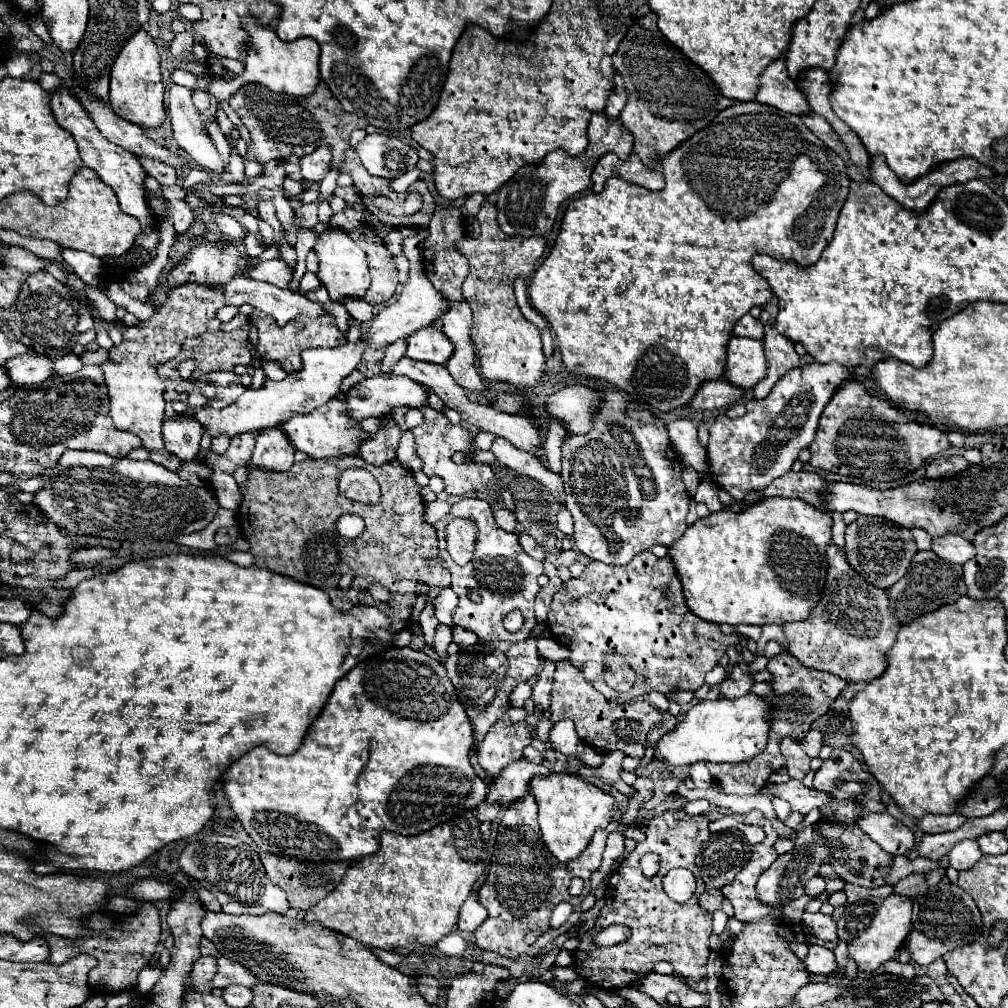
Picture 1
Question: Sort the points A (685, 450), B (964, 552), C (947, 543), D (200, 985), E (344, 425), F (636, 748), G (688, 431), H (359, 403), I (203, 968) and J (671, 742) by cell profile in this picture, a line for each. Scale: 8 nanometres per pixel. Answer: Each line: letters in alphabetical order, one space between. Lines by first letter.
A G
B C
D I
E
F
H
J

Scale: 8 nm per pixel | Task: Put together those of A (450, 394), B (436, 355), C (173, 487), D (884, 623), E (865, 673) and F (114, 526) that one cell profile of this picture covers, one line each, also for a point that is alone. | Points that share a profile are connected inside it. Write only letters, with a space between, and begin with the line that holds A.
A
B
C F
D E

